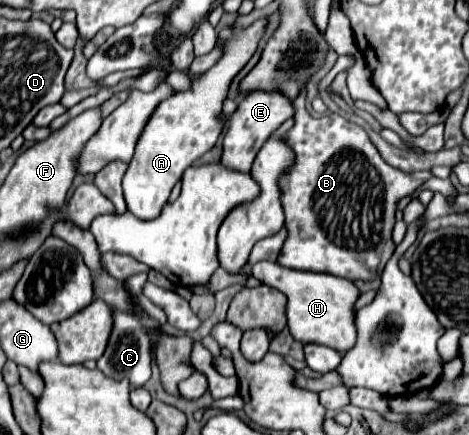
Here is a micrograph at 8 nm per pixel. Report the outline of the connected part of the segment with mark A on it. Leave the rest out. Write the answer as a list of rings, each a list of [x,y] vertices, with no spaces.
[[[262,17],[240,31],[234,31],[234,25],[222,27],[218,33],[218,39],[222,41],[222,57],[216,61],[216,65],[200,75],[194,75],[188,91],[176,91],[156,107],[136,143],[136,153],[122,181],[124,199],[132,215],[140,219],[156,219],[156,215],[160,215],[160,207],[168,201],[170,191],[176,181],[180,181],[184,169],[214,147],[226,119],[222,105],[228,95],[228,87],[238,71],[256,53],[266,25],[268,19]]]

